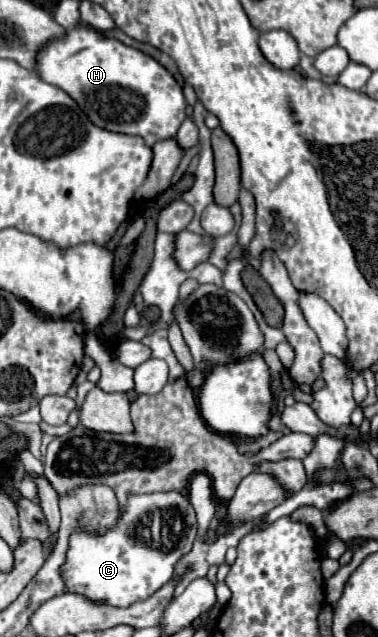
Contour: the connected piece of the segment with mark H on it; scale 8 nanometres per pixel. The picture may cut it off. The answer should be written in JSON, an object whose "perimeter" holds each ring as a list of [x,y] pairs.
{"perimeter":[[[73,28],[67,32],[67,40],[51,40],[43,52],[39,52],[39,76],[47,80],[49,84],[55,84],[63,88],[77,104],[87,112],[89,120],[101,128],[107,128],[111,132],[123,132],[123,134],[137,134],[147,140],[147,144],[155,144],[159,140],[173,138],[181,126],[181,122],[187,118],[185,108],[185,96],[181,92],[181,86],[177,80],[167,72],[157,60],[143,54],[137,48],[125,46],[119,40],[107,38],[91,28]]]}

